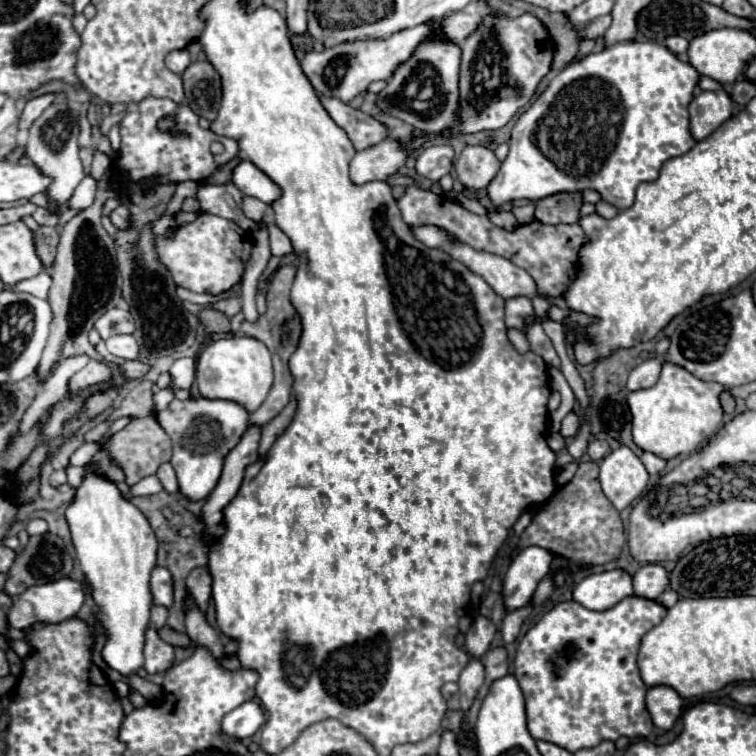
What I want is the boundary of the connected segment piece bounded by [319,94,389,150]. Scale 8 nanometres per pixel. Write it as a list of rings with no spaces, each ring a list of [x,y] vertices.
[[[319,94],[319,100],[321,100],[323,108],[329,112],[329,116],[333,118],[333,122],[347,132],[355,150],[371,148],[371,146],[379,144],[383,138],[387,138],[387,132],[389,132],[387,126],[383,126],[379,120],[365,114],[363,110],[351,108],[349,104],[345,104],[333,96]]]

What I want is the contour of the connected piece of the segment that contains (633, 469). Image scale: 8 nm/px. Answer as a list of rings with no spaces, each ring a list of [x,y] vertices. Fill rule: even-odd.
[[[621,446],[603,458],[599,482],[611,504],[623,510],[645,490],[649,474],[643,462],[627,446]]]

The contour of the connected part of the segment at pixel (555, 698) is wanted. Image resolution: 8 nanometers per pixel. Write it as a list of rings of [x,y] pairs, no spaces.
[[[627,596],[623,598],[619,604],[615,604],[613,608],[609,610],[603,610],[603,612],[593,612],[593,610],[587,610],[585,606],[579,606],[577,602],[561,602],[557,604],[553,610],[549,610],[525,636],[523,640],[519,642],[519,648],[517,648],[517,654],[515,654],[515,678],[519,680],[519,686],[523,690],[523,696],[525,696],[525,706],[527,706],[527,728],[531,732],[531,736],[535,740],[547,740],[547,742],[553,742],[569,752],[577,752],[581,748],[593,748],[597,746],[599,742],[603,740],[617,740],[621,736],[627,736],[627,738],[645,738],[651,734],[653,730],[653,722],[651,722],[651,716],[645,708],[645,694],[647,694],[647,686],[643,684],[641,680],[641,674],[639,674],[639,668],[637,668],[637,652],[639,652],[639,644],[641,644],[641,638],[643,634],[647,634],[653,626],[657,626],[667,614],[667,608],[653,602],[653,600],[647,600],[647,598],[639,598],[639,596]]]

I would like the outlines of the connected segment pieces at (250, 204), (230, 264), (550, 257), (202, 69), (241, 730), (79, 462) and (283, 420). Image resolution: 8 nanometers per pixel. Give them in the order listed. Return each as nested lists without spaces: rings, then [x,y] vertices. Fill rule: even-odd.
[[[243,196],[243,212],[247,214],[247,218],[259,222],[263,218],[263,214],[265,214],[267,208],[269,206],[265,202],[261,202],[261,200],[253,198],[253,196]]]
[[[201,212],[193,222],[179,226],[171,236],[157,236],[155,248],[173,272],[177,286],[187,288],[191,292],[219,294],[241,282],[245,274],[245,264],[251,258],[249,240],[245,240],[237,232],[241,230],[231,220]]]
[[[393,174],[387,178],[387,184],[405,188],[405,194],[399,198],[397,204],[403,214],[403,220],[409,226],[425,226],[425,224],[437,226],[445,230],[449,236],[453,236],[457,242],[469,244],[479,252],[489,252],[489,254],[497,254],[511,260],[515,266],[527,270],[535,278],[539,292],[543,294],[563,296],[573,286],[575,276],[581,270],[579,250],[587,242],[587,236],[579,224],[541,224],[533,220],[509,232],[495,226],[487,216],[477,216],[465,210],[463,206],[449,200],[447,196],[433,194],[431,190],[419,188],[411,176]]]
[[[191,62],[181,76],[185,86],[185,102],[191,106],[191,110],[197,116],[215,120],[221,102],[221,80],[211,62]]]
[[[255,700],[243,702],[223,718],[223,732],[237,738],[251,738],[265,722],[265,714]]]
[[[83,444],[81,448],[77,448],[77,450],[71,454],[69,464],[71,464],[71,466],[85,466],[85,464],[89,464],[89,462],[93,460],[93,456],[95,456],[99,450],[101,450],[99,444]]]
[[[295,398],[289,400],[289,404],[283,408],[283,414],[275,416],[275,418],[263,428],[263,432],[261,432],[261,444],[259,444],[259,456],[265,456],[265,454],[267,454],[271,442],[289,426],[293,414],[295,414]]]

